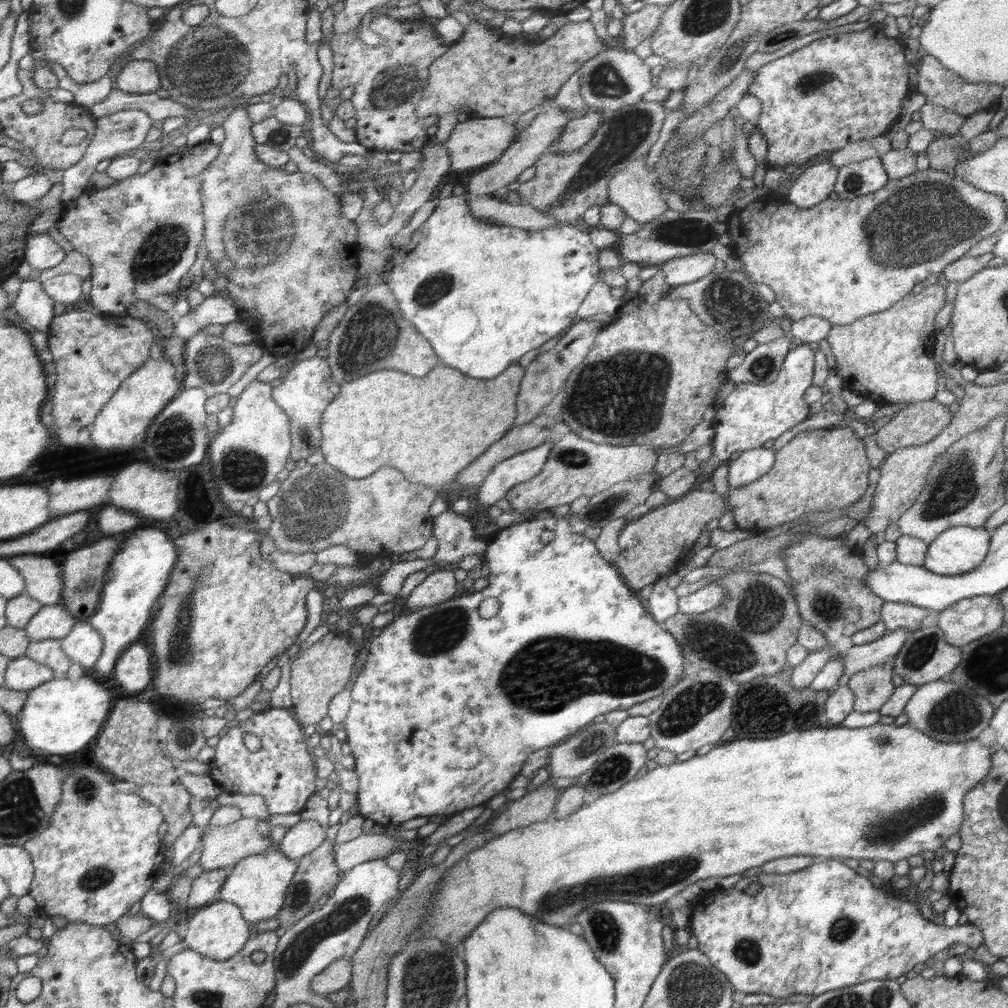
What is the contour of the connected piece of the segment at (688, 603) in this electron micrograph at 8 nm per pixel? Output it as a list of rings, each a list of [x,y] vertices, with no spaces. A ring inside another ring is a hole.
[[[712,583],[694,593],[679,598],[677,607],[679,614],[693,615],[709,611],[725,602],[725,588],[721,584]]]

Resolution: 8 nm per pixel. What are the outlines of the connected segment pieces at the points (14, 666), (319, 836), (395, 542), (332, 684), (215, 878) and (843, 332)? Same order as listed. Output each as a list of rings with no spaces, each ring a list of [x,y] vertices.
[[[25,655],[12,659],[4,673],[4,686],[12,690],[29,691],[54,679],[54,671]]]
[[[315,820],[299,821],[287,829],[278,849],[290,859],[299,860],[302,856],[318,849],[326,837],[326,829]]]
[[[326,461],[314,466],[307,463],[302,468],[290,468],[280,491],[266,500],[268,516],[255,522],[257,530],[267,532],[283,553],[317,553],[343,544],[356,554],[406,554],[420,550],[432,538],[433,520],[428,508],[434,498],[434,487],[412,484],[390,466],[380,468],[366,480],[352,480]]]
[[[332,631],[292,658],[289,683],[293,705],[290,708],[294,716],[302,720],[303,725],[316,725],[326,718],[330,700],[346,689],[346,682],[352,676],[356,652],[358,652],[356,644],[352,644],[346,636],[334,636]]]
[[[225,867],[206,871],[192,881],[187,907],[202,908],[213,902],[232,870],[232,867]]]
[[[940,281],[924,287],[919,294],[914,295],[910,292],[886,311],[866,315],[851,324],[831,325],[831,329],[824,339],[830,344],[838,374],[842,376],[843,391],[856,392],[865,400],[877,404],[908,404],[938,398],[938,378],[933,358],[933,344],[936,335],[934,318],[945,305],[945,288],[946,283]]]

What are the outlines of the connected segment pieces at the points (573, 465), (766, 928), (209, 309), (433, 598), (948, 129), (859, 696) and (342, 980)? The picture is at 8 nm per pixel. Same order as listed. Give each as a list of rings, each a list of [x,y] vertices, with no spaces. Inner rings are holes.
[[[570,432],[551,447],[552,450],[540,472],[534,478],[517,484],[506,494],[505,500],[510,502],[517,512],[549,511],[552,507],[571,504],[582,496],[593,498],[614,487],[614,484],[625,480],[637,480],[639,476],[656,471],[654,467],[658,449],[648,445],[596,444]]]
[[[836,858],[830,860],[819,859],[818,862],[812,866],[804,868],[797,872],[790,872],[789,874],[772,875],[761,873],[754,877],[738,877],[738,882],[729,890],[721,890],[717,886],[713,889],[702,890],[697,896],[697,903],[691,909],[691,919],[689,922],[688,930],[698,940],[697,949],[700,952],[705,953],[711,962],[716,966],[718,970],[725,974],[732,982],[734,988],[745,992],[746,994],[770,994],[776,998],[785,998],[792,996],[793,994],[811,994],[812,996],[820,996],[829,990],[834,990],[843,987],[854,987],[855,985],[866,983],[868,980],[887,979],[895,980],[901,976],[909,973],[914,969],[916,964],[926,963],[940,950],[950,947],[951,944],[956,942],[960,944],[967,944],[969,948],[978,948],[983,944],[982,931],[973,924],[965,923],[962,925],[956,925],[952,928],[944,926],[941,921],[928,921],[923,918],[923,914],[920,912],[918,906],[914,903],[900,902],[898,898],[892,898],[892,896],[886,896],[884,891],[888,891],[888,886],[883,886],[883,891],[876,890],[868,878],[860,876],[853,869],[850,869],[846,864],[842,864],[841,861],[837,861]],[[751,883],[760,884],[762,888],[756,892],[756,894],[746,894],[746,888]]]
[[[209,296],[186,316],[175,321],[175,336],[192,338],[201,329],[214,324],[228,324],[238,320],[238,313],[229,299]]]
[[[439,570],[429,574],[414,590],[407,596],[406,606],[410,610],[439,605],[441,602],[450,600],[456,592],[454,572],[450,570]]]
[[[926,103],[919,111],[924,129],[938,130],[946,137],[958,135],[966,119],[963,115],[935,104]]]
[[[889,659],[880,666],[858,671],[850,677],[847,685],[855,696],[854,711],[878,711],[892,698],[896,691],[892,683],[894,666],[893,659]]]
[[[350,958],[338,959],[330,964],[321,975],[317,975],[312,981],[312,991],[325,997],[332,992],[338,992],[344,986],[351,983],[353,963]]]

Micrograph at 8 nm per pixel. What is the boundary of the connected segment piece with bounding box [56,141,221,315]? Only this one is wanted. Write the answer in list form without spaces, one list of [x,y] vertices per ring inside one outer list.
[[[211,142],[200,143],[189,148],[186,152],[177,153],[175,156],[165,157],[160,159],[153,169],[139,175],[129,176],[124,178],[118,183],[114,183],[104,189],[94,189],[91,193],[83,192],[78,198],[71,201],[64,201],[65,213],[64,217],[57,222],[56,226],[73,246],[75,251],[81,252],[88,257],[91,264],[91,273],[89,276],[90,282],[92,282],[92,288],[89,292],[90,295],[90,307],[96,312],[101,314],[125,314],[129,304],[137,303],[138,301],[151,302],[158,294],[176,294],[176,286],[180,286],[180,280],[182,276],[190,270],[190,266],[196,262],[196,252],[198,252],[198,246],[200,246],[200,240],[202,240],[202,234],[205,234],[205,215],[204,205],[202,204],[201,196],[198,193],[198,183],[196,181],[197,174],[210,163],[213,163],[220,154],[221,146]]]

